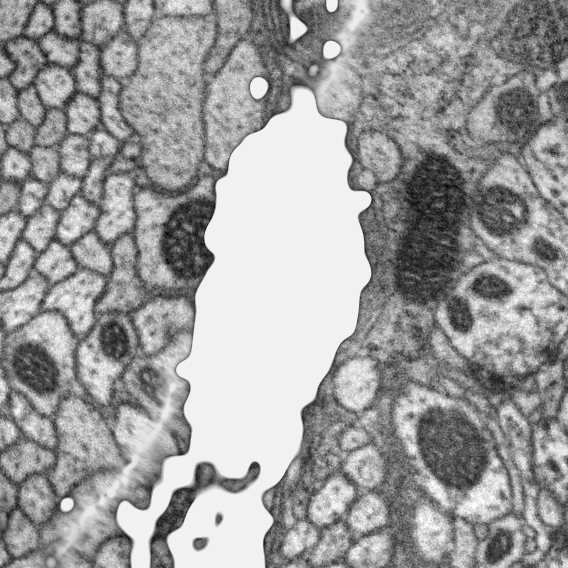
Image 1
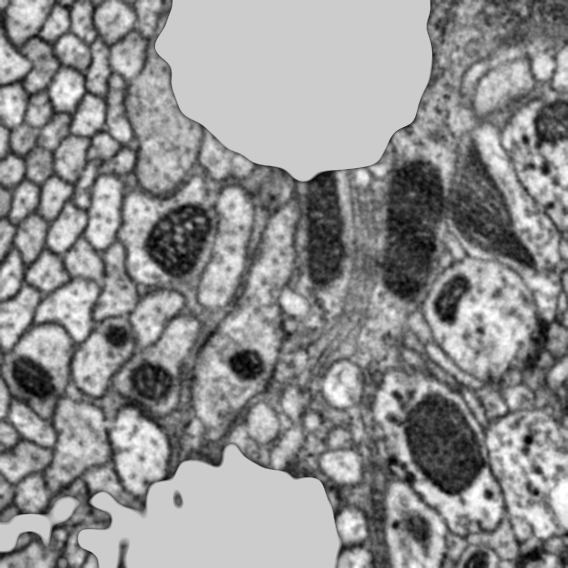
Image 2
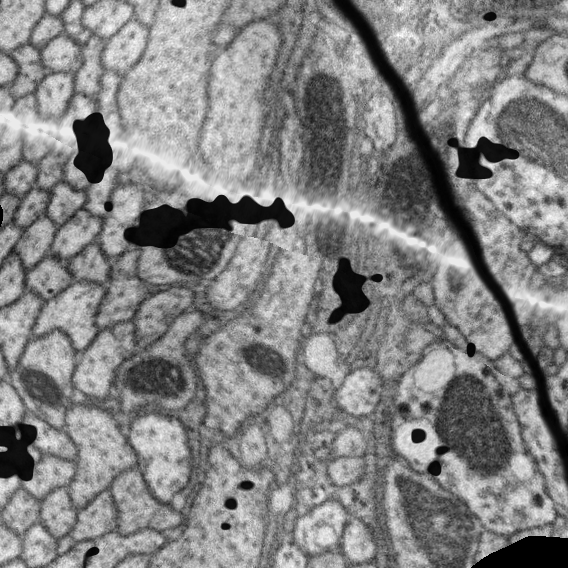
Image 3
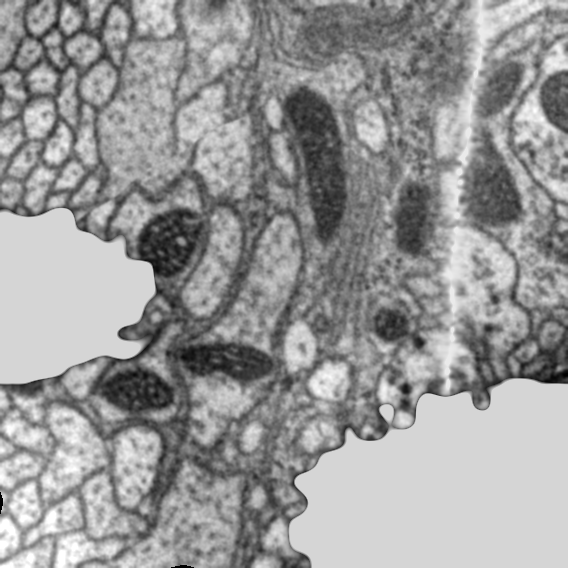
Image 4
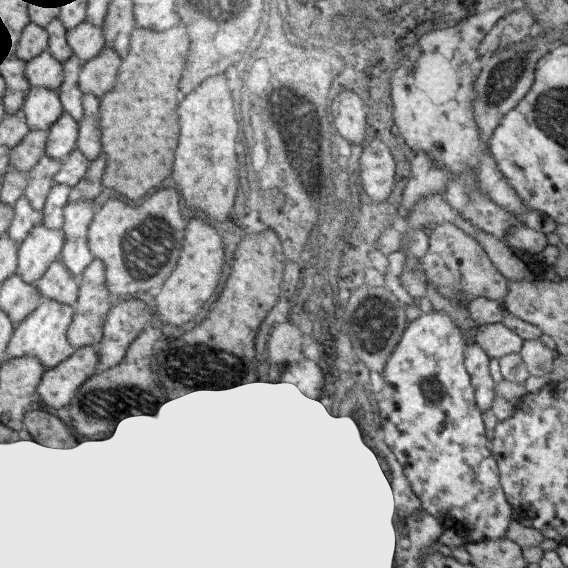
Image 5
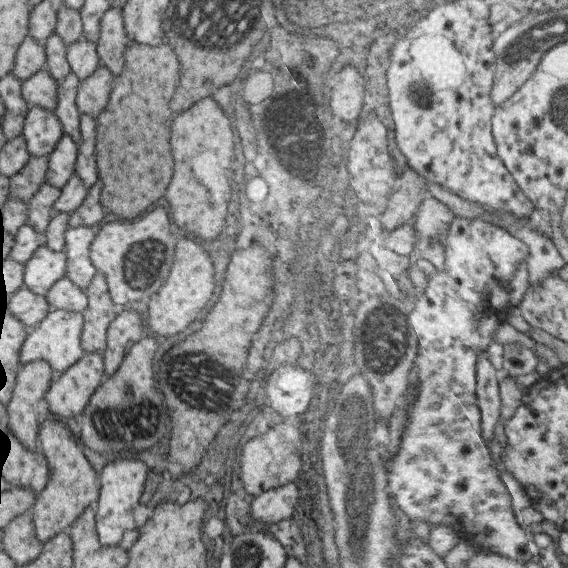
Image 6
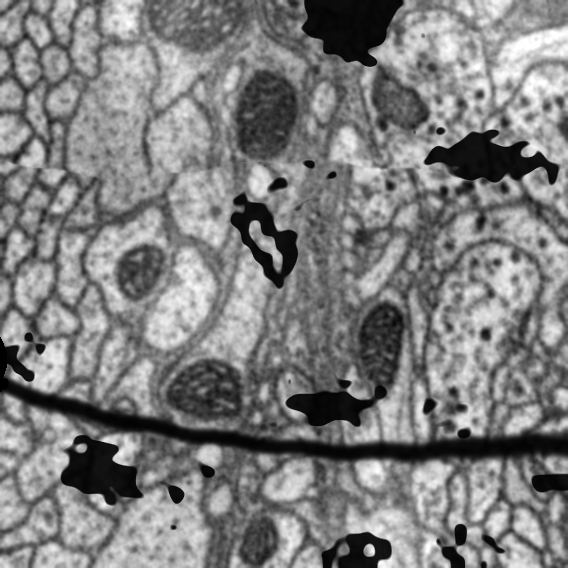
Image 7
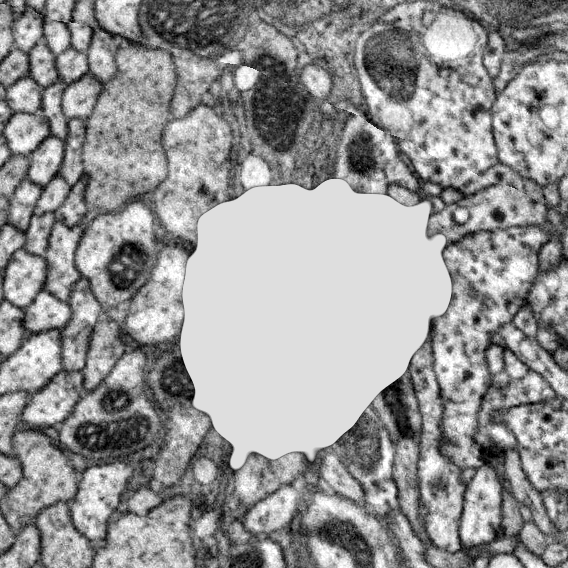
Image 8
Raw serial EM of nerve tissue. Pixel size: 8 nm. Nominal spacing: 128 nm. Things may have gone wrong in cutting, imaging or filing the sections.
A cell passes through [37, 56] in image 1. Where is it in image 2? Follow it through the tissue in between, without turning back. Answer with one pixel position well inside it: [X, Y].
[44, 65]

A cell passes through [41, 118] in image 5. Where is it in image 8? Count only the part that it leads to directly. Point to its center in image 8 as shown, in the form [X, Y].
[24, 132]

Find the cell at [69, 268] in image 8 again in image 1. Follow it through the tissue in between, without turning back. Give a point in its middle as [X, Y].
[117, 218]

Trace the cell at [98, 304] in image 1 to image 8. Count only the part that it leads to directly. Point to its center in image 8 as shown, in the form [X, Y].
[75, 338]

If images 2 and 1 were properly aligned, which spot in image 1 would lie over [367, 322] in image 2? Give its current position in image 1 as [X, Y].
[367, 318]

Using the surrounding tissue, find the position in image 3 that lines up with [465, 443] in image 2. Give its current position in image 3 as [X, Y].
[499, 433]

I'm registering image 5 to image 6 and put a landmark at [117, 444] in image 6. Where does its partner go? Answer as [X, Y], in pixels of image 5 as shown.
[104, 433]

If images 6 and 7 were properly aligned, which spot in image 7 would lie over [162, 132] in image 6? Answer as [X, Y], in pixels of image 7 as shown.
[146, 124]

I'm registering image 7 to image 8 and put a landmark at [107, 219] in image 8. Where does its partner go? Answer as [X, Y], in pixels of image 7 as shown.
[107, 229]

